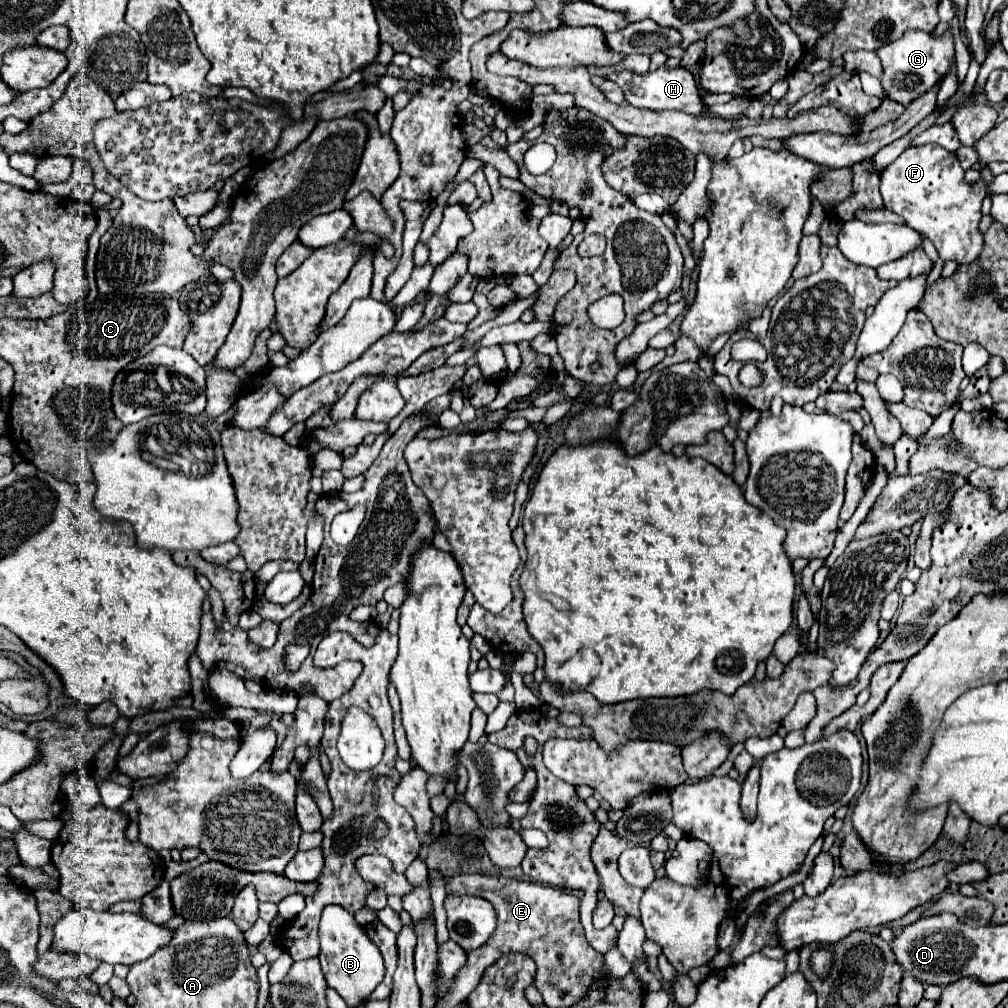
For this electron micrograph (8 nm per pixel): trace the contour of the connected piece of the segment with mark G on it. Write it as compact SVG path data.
M907 30L895 42L889 42L879 50L875 50L875 54L879 56L883 66L881 74L883 92L887 94L887 98L907 106L909 102L917 100L927 90L931 90L935 84L941 84L941 80L951 72L955 56L955 40L949 30L945 30L941 36L923 30Z

